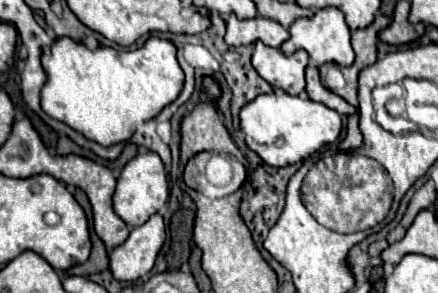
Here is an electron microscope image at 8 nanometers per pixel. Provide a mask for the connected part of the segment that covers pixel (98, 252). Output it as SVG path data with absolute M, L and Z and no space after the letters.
M95 244L93 250L91 250L89 260L83 262L83 264L79 264L79 266L75 268L75 274L79 274L79 276L89 276L89 274L93 274L93 272L103 272L103 270L107 270L107 268L109 268L109 256L107 256L107 252L105 252L105 246L103 246L103 244Z

